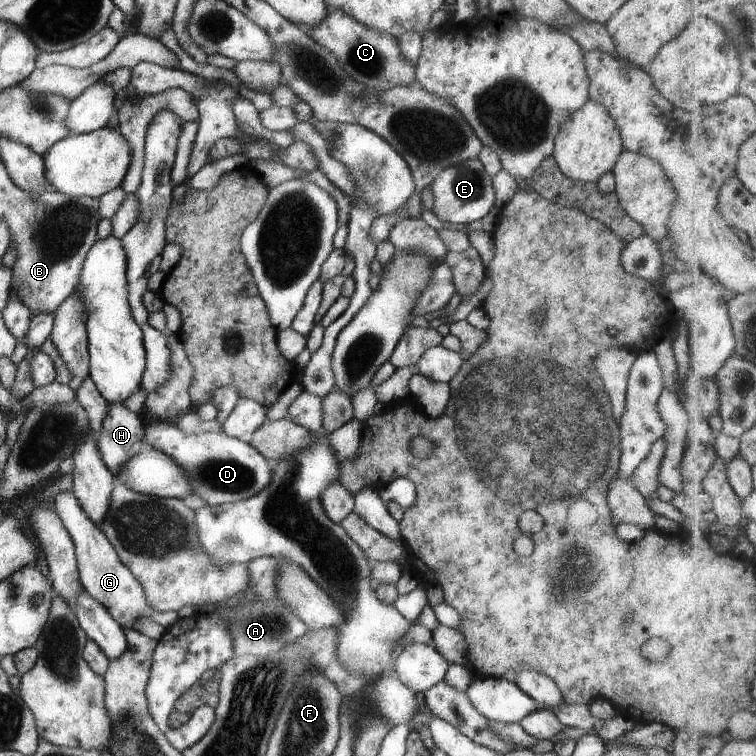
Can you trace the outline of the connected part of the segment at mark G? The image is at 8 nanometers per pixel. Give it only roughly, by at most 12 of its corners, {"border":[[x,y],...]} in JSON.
{"border":[[72,492],[53,508],[73,541],[82,588],[121,628],[149,618],[164,628],[173,610],[151,610]]}

